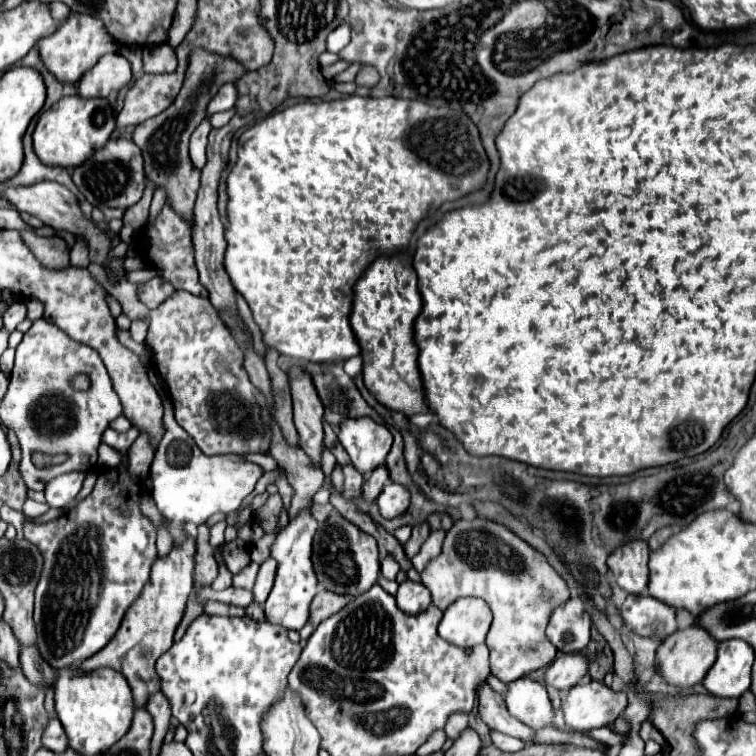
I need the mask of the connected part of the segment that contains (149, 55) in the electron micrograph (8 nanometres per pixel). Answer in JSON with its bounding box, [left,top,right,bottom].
[143,44,177,74]

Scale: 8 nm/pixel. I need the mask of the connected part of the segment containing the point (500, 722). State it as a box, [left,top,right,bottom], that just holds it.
[479,682,537,744]

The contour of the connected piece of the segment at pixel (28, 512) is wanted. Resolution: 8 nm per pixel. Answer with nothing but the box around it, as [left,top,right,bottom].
[23,498,43,518]

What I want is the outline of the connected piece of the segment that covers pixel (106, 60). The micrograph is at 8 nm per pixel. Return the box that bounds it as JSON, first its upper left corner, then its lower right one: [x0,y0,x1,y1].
[77,52,131,98]

